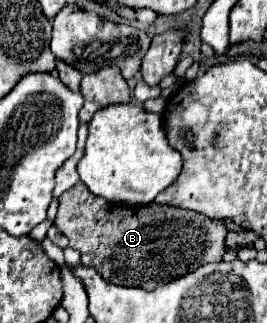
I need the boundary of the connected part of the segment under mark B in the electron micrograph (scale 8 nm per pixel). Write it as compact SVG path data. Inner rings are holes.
M77 182L71 190L61 194L55 226L69 238L69 246L81 252L81 262L85 266L95 268L101 276L105 276L113 284L137 286L143 290L153 290L157 284L167 284L195 270L199 264L219 262L225 254L227 228L221 220L211 220L191 210L173 208L155 202L135 208L111 204L99 196L91 196L91 192L87 192L87 186L83 182Z

